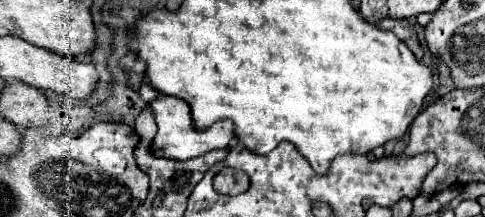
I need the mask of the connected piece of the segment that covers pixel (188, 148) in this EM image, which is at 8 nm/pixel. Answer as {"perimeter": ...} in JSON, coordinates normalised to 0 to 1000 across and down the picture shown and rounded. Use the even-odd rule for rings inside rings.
{"perimeter":[[[326,438],[318,465],[309,465],[309,502],[313,502],[322,576],[326,576],[326,613],[313,650],[313,705],[322,705],[322,724],[342,724],[342,733],[363,733],[363,742],[400,733],[437,687],[470,677],[474,650],[482,650],[482,585],[474,558],[454,558],[425,604],[400,604],[400,585],[392,567],[392,493],[384,465],[375,465],[367,447]]]}

